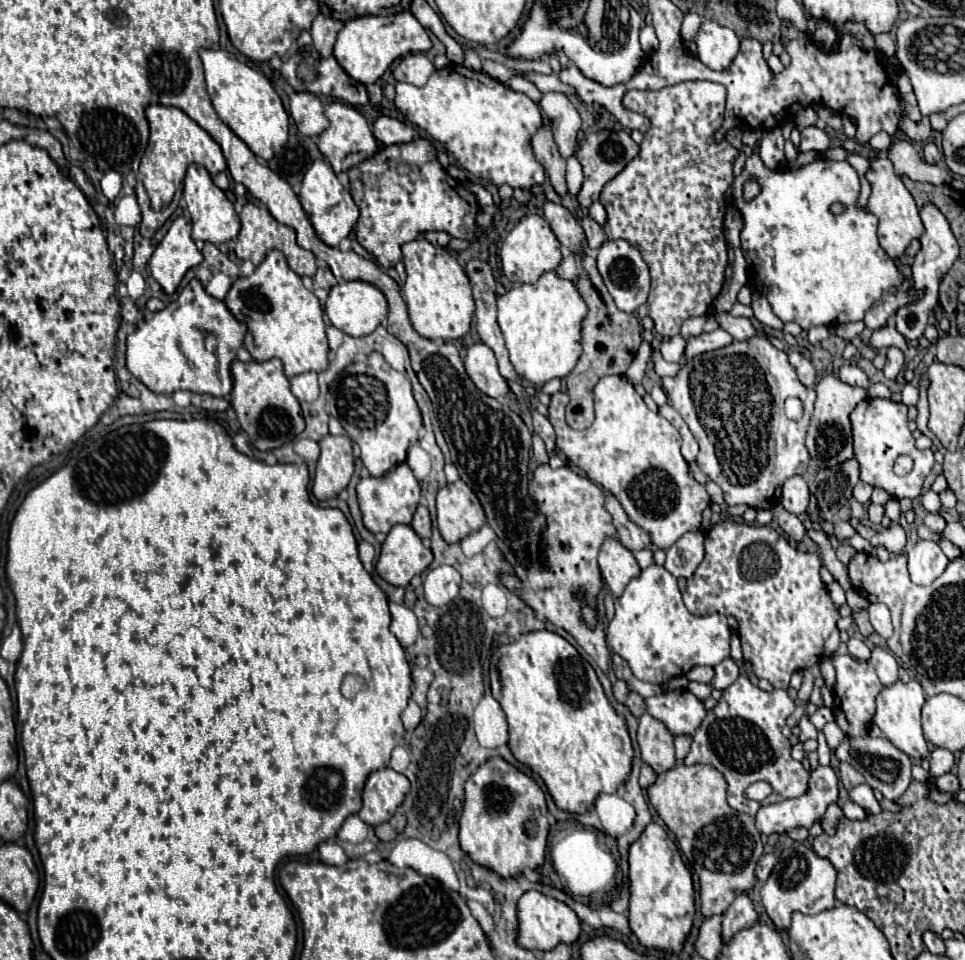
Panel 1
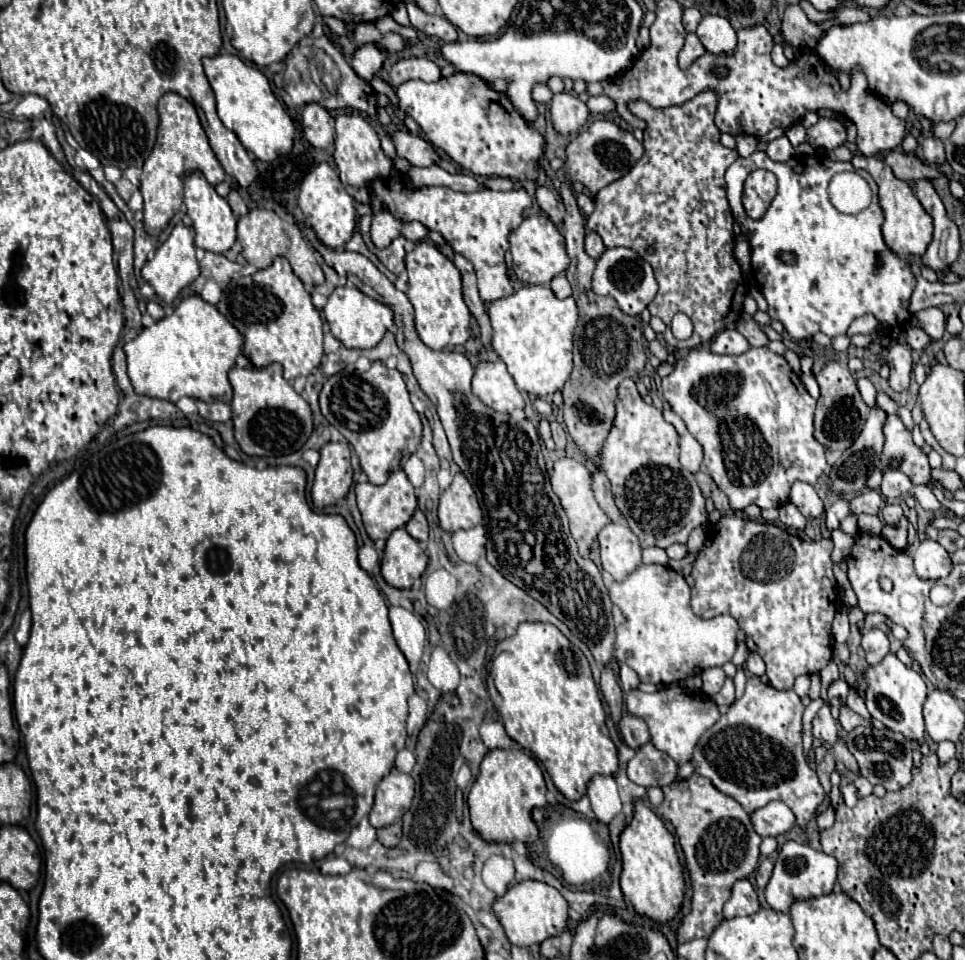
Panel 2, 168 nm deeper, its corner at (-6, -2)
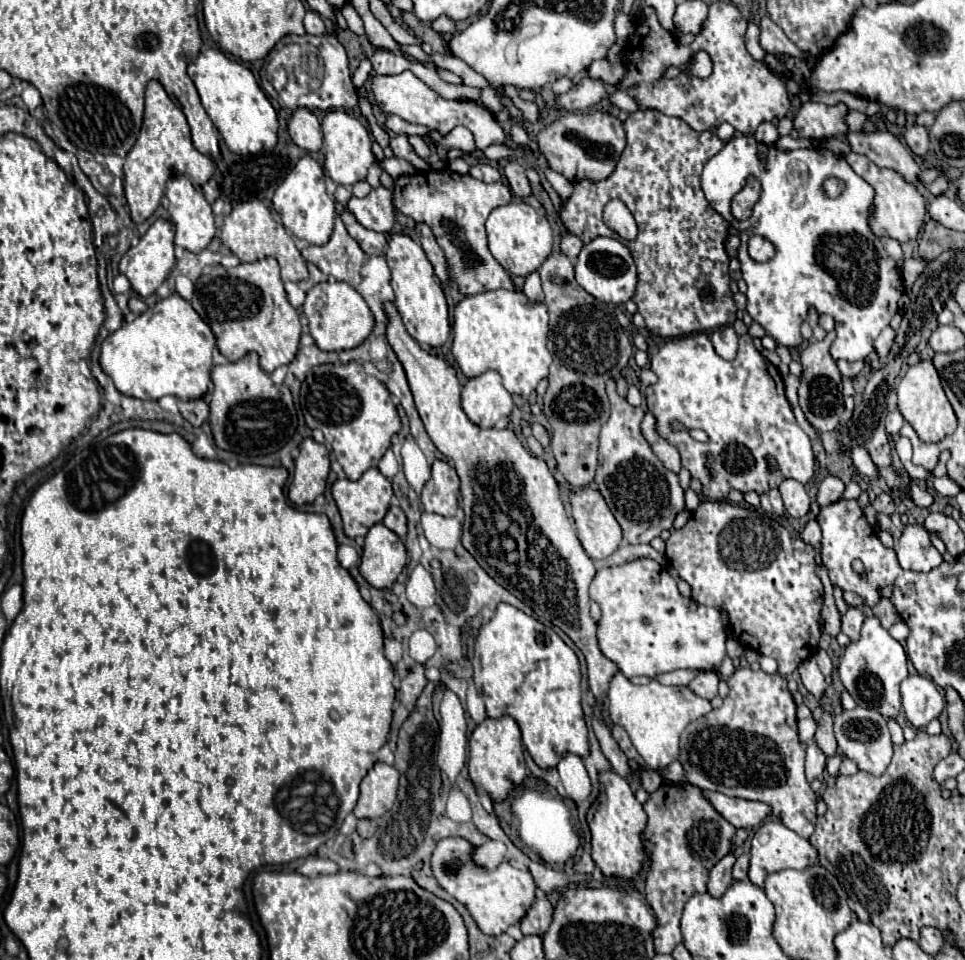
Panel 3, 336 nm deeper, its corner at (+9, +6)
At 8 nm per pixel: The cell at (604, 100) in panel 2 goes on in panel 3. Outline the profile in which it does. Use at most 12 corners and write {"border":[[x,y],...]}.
{"border":[[621,90],[609,94],[609,102],[625,112],[639,108],[629,94]]}

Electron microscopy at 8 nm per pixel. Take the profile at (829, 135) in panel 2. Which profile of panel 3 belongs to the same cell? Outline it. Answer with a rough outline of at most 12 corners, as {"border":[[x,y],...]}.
{"border":[[809,102],[793,124],[809,140],[843,136],[845,104]]}

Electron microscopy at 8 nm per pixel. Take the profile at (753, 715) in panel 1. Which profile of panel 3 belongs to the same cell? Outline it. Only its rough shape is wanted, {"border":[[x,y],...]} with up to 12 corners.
{"border":[[737,668],[681,734],[685,778],[815,828],[795,702]]}

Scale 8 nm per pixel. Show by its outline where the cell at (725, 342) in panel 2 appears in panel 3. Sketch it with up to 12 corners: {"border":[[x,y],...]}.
{"border":[[733,326],[711,332],[717,354],[733,360],[737,354],[737,334]]}

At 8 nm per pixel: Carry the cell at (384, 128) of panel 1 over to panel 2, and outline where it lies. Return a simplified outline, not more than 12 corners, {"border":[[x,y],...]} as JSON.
{"border":[[406,130],[392,140],[398,156],[412,166],[436,164],[432,144]]}

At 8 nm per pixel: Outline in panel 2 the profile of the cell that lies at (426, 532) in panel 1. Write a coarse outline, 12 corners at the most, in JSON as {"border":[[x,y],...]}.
{"border":[[422,510],[406,522],[406,532],[426,544],[428,522]]}

